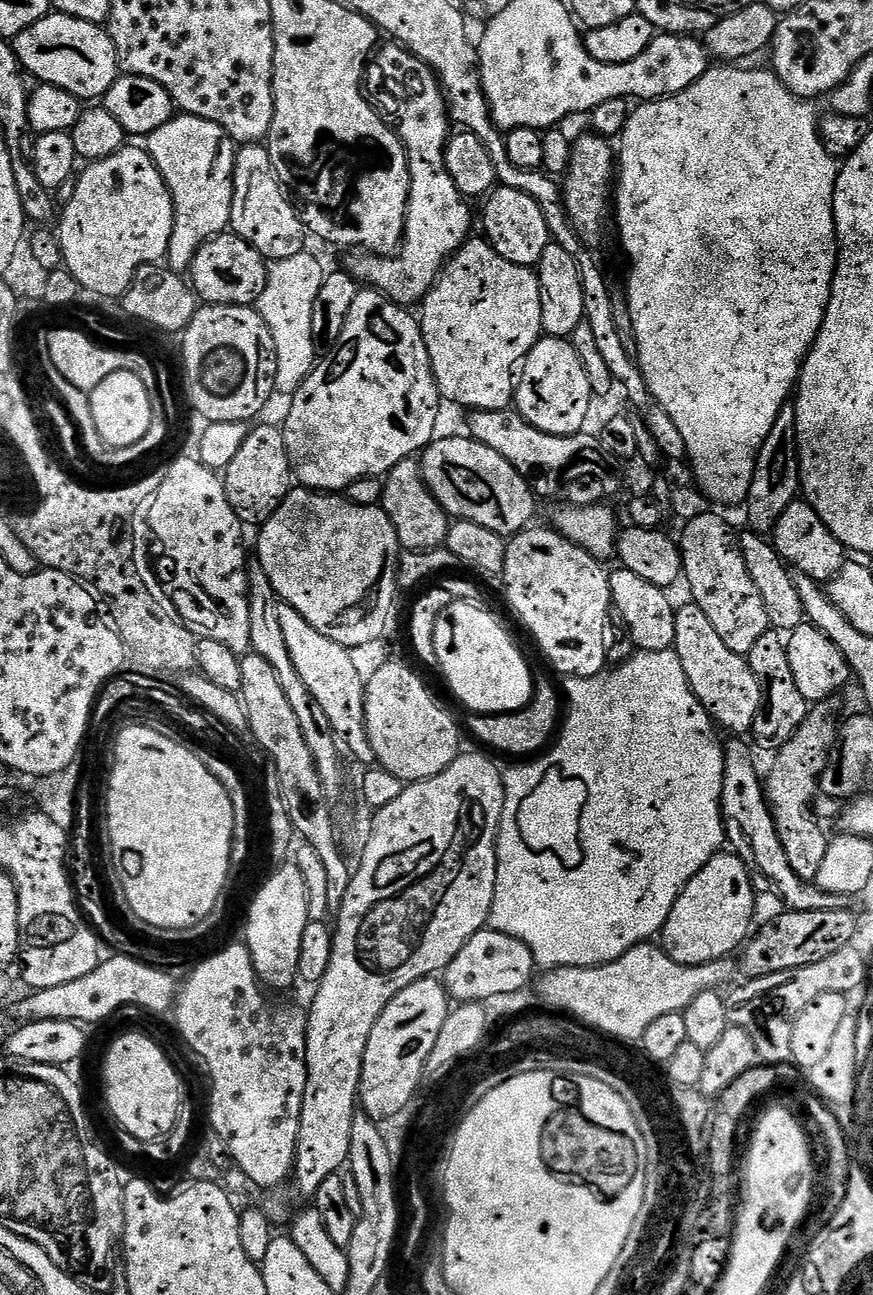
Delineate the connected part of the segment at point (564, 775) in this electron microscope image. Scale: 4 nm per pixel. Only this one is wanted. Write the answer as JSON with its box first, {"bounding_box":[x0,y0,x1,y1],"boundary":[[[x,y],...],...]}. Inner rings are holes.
{"bounding_box":[488,648,726,970],"boundary":[[[667,648],[661,652],[637,651],[624,664],[609,667],[607,670],[599,672],[598,675],[590,678],[570,676],[563,683],[564,688],[562,684],[562,692],[566,697],[566,715],[563,717],[562,727],[559,729],[554,743],[539,758],[533,759],[531,762],[517,763],[520,764],[517,768],[512,768],[509,772],[505,771],[503,773],[504,809],[500,819],[500,830],[496,833],[496,889],[494,890],[492,909],[488,915],[488,924],[494,930],[498,930],[502,934],[510,934],[510,938],[518,938],[518,942],[526,945],[530,950],[530,954],[536,960],[537,965],[544,970],[553,968],[598,968],[601,964],[609,964],[618,958],[622,958],[622,954],[626,954],[626,950],[630,950],[635,944],[651,941],[663,929],[666,918],[670,918],[670,910],[674,906],[680,891],[690,882],[690,878],[694,878],[694,874],[698,874],[698,870],[702,870],[702,866],[706,866],[706,862],[710,862],[710,858],[717,856],[726,844],[724,816],[720,812],[720,795],[722,794],[722,778],[724,777],[724,744],[722,740],[716,737],[718,728],[712,717],[709,716],[707,708],[702,706],[702,702],[690,690],[688,679],[686,678],[686,670],[682,670],[682,662],[678,662],[676,651],[672,648]]]}

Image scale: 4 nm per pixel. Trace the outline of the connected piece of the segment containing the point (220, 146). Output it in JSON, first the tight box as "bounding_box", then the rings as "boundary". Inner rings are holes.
{"bounding_box":[146,114,238,274],"boundary":[[[176,114],[166,126],[158,126],[158,130],[146,137],[146,150],[162,174],[174,206],[174,226],[166,264],[173,272],[184,274],[191,269],[194,254],[198,254],[203,244],[229,231],[232,175],[238,145],[218,122]]]}

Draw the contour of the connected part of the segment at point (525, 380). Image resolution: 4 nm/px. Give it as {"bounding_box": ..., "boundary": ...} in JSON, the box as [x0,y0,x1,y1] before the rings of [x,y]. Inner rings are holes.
{"bounding_box":[514,335,592,436],"boundary":[[[545,335],[530,350],[518,372],[518,383],[514,393],[514,408],[538,430],[546,434],[574,436],[580,434],[582,422],[585,421],[586,410],[592,398],[590,378],[586,378],[586,370],[582,366],[582,358],[578,358],[578,350],[574,350],[571,339]]]}

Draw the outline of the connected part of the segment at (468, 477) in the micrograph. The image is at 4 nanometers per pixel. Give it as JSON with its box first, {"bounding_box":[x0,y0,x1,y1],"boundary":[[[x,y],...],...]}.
{"bounding_box":[422,435,538,538],"boundary":[[[471,435],[460,438],[448,438],[445,441],[432,441],[422,453],[424,481],[429,490],[449,517],[456,520],[478,522],[478,526],[486,526],[486,530],[494,530],[494,534],[511,538],[518,532],[524,531],[533,523],[532,515],[536,512],[538,497],[532,487],[498,454],[498,450],[490,450],[482,442],[472,439]]]}

